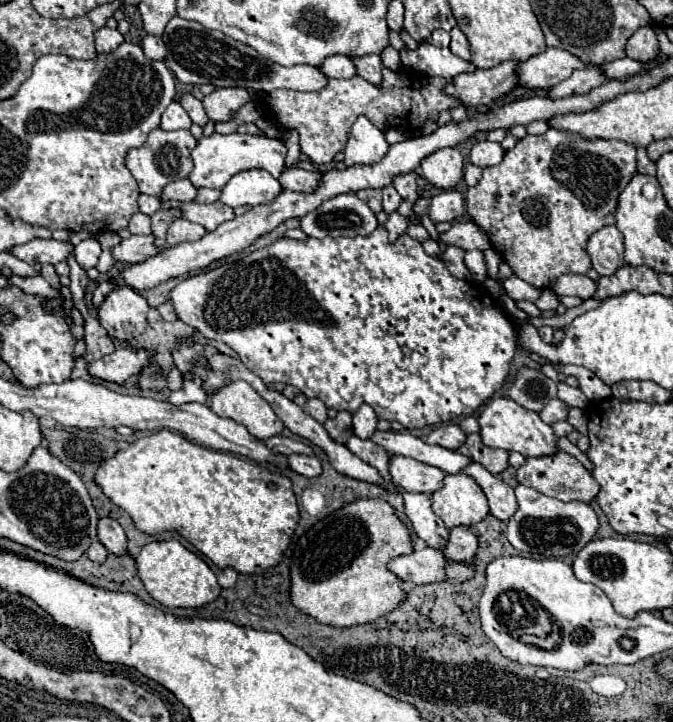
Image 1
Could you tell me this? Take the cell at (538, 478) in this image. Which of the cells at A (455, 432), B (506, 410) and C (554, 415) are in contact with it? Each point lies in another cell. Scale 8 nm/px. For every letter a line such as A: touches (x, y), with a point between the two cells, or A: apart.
A: apart
B: touches (543, 455)
C: apart

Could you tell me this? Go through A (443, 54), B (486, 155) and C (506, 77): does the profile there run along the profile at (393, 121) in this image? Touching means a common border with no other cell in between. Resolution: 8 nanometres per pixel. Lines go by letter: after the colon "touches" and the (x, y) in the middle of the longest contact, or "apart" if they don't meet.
A: touches (426, 75)
B: apart
C: touches (453, 95)

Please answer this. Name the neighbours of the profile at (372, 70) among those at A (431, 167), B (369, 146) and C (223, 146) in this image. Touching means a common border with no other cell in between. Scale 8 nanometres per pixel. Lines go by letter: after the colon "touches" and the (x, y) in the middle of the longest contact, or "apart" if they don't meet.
A: apart
B: apart
C: apart

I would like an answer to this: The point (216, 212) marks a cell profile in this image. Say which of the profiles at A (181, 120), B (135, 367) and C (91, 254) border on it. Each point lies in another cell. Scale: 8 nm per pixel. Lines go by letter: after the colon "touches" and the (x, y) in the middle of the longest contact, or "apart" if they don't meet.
A: apart
B: apart
C: apart

